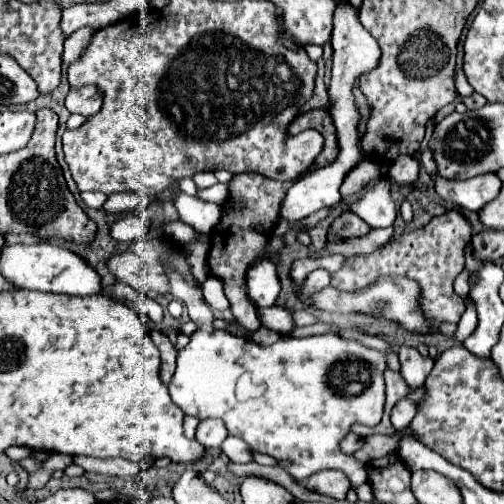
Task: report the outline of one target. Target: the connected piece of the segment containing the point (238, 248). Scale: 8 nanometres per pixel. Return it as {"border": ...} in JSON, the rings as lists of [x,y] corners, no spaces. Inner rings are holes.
{"border":[[[242,173],[232,179],[230,187],[230,205],[224,209],[224,217],[218,223],[218,227],[212,231],[212,247],[208,255],[208,267],[210,271],[222,279],[226,297],[230,299],[232,305],[232,315],[236,323],[248,331],[256,331],[260,327],[258,313],[254,311],[254,303],[246,295],[246,269],[262,257],[262,249],[272,233],[272,227],[276,225],[274,221],[278,219],[278,207],[282,203],[282,197],[286,195],[290,183],[280,183],[266,179],[258,173]],[[242,233],[256,233],[256,237],[242,237]]]}

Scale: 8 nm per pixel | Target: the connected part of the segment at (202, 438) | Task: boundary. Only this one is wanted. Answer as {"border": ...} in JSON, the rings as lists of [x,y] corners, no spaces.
{"border":[[[204,419],[196,429],[196,439],[204,447],[220,447],[228,431],[220,419]]]}

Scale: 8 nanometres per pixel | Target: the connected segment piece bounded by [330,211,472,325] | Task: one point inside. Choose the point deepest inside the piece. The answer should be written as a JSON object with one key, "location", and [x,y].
{"location":[433,255]}

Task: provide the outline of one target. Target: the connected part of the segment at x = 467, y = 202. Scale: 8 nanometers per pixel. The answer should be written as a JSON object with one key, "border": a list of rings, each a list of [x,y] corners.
{"border":[[[494,173],[478,175],[466,181],[456,181],[456,179],[442,179],[442,177],[432,177],[436,183],[436,193],[440,195],[442,201],[448,201],[452,205],[458,205],[468,211],[478,211],[482,209],[488,201],[492,201],[500,187],[502,181]]]}

